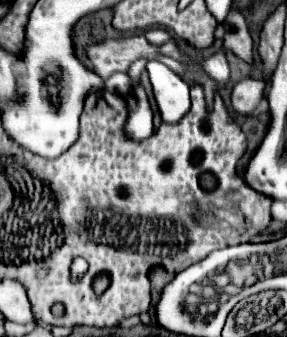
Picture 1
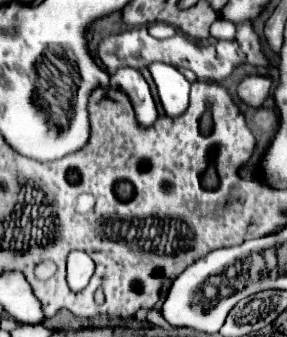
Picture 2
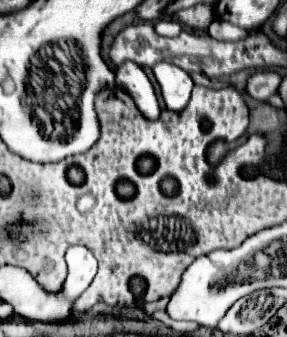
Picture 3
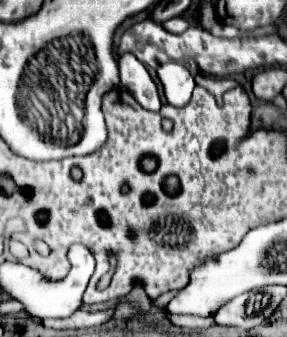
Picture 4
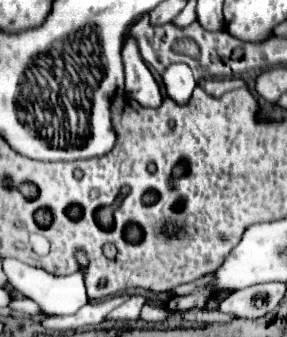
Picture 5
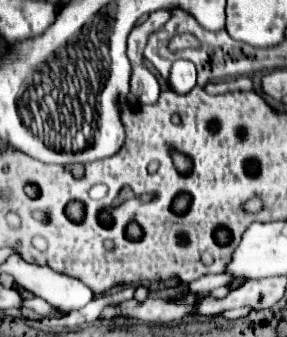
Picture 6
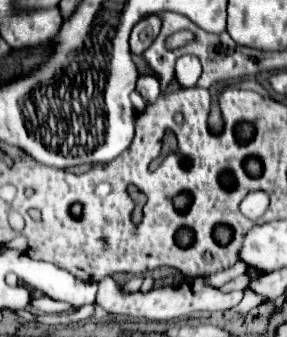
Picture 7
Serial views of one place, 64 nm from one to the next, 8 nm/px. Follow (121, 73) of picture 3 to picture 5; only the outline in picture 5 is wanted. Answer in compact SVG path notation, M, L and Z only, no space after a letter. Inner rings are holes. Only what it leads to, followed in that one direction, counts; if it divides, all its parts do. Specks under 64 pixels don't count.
M126 38L122 48L122 62L124 62L124 78L126 78L126 92L136 98L142 106L158 108L162 102L160 88L150 74L148 66L138 54L138 46L132 38Z

